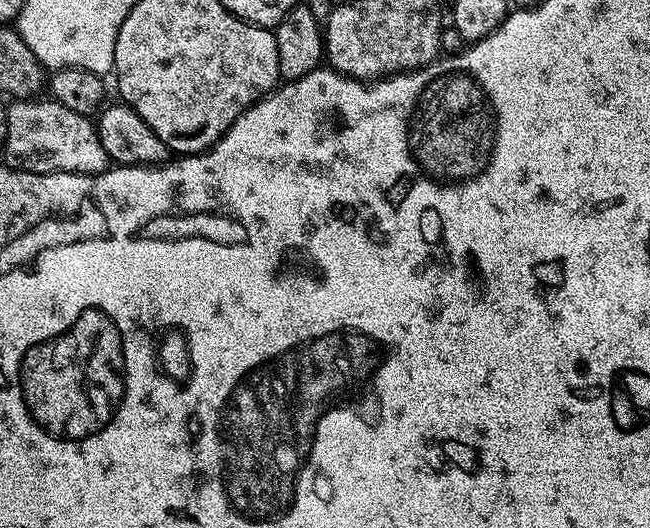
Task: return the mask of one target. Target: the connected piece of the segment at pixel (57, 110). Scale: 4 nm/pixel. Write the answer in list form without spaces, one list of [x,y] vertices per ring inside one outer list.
[[[34,98],[17,100],[9,103],[8,108],[8,137],[4,140],[3,163],[9,168],[18,168],[21,172],[34,174],[50,174],[51,172],[69,172],[83,176],[96,176],[99,172],[106,172],[110,161],[106,150],[102,146],[102,138],[98,134],[96,124],[89,117],[74,113],[53,98],[47,98],[38,104]]]

